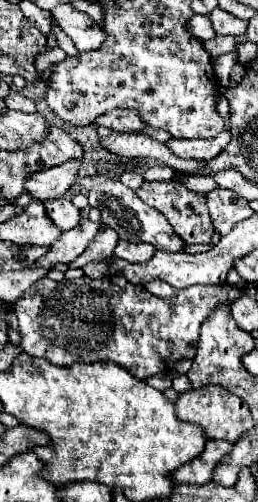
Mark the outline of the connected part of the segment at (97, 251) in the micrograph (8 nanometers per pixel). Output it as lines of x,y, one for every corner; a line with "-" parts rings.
101,226
101,230
97,232
97,236
91,240
91,244
87,246
85,254
81,254
73,264
69,264
71,268
81,268
87,262
99,262
103,258
113,256
113,248
117,246
119,236
117,232
111,232
109,226

